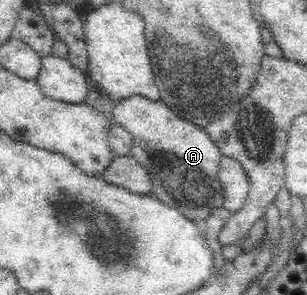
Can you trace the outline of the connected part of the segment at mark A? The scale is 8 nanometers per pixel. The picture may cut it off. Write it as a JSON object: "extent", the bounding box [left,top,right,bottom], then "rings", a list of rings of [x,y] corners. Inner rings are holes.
{"extent":[113,95,226,225],"rings":[[[141,95],[116,101],[113,114],[113,122],[131,134],[130,154],[147,169],[153,188],[150,194],[198,225],[204,225],[215,208],[224,207],[226,188],[219,176],[219,165],[223,154],[212,136],[199,125],[199,121],[181,118],[163,101],[152,101]]]}

